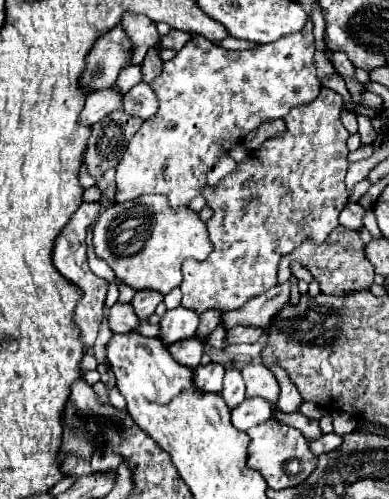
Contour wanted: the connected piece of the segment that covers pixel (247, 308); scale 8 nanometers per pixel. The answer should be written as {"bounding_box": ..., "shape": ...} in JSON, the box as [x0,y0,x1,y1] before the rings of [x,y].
{"bounding_box":[222,282,290,330],"shape":[[[290,282],[278,284],[272,290],[266,290],[254,298],[250,298],[240,310],[232,310],[232,314],[224,314],[222,322],[226,324],[226,330],[230,326],[264,326],[268,328],[272,320],[278,316],[278,312],[288,304],[290,300]]]}

